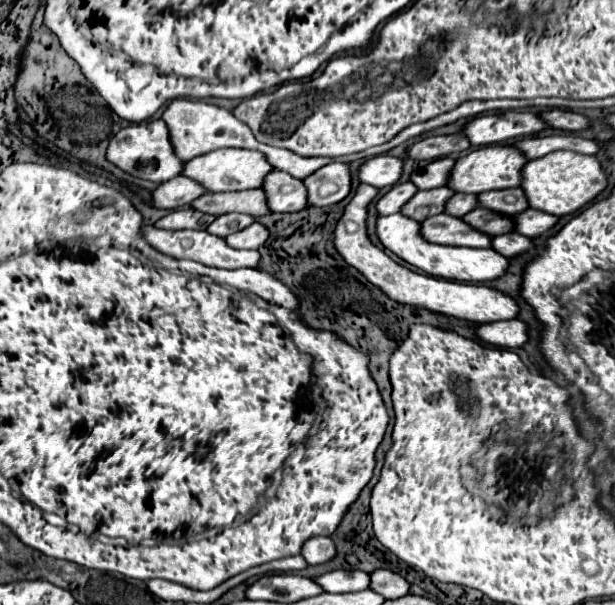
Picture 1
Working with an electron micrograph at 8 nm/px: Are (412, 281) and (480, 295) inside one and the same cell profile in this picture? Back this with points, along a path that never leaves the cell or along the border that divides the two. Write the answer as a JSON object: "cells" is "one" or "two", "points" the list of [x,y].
{"cells":"one","points":[[446,287]]}

